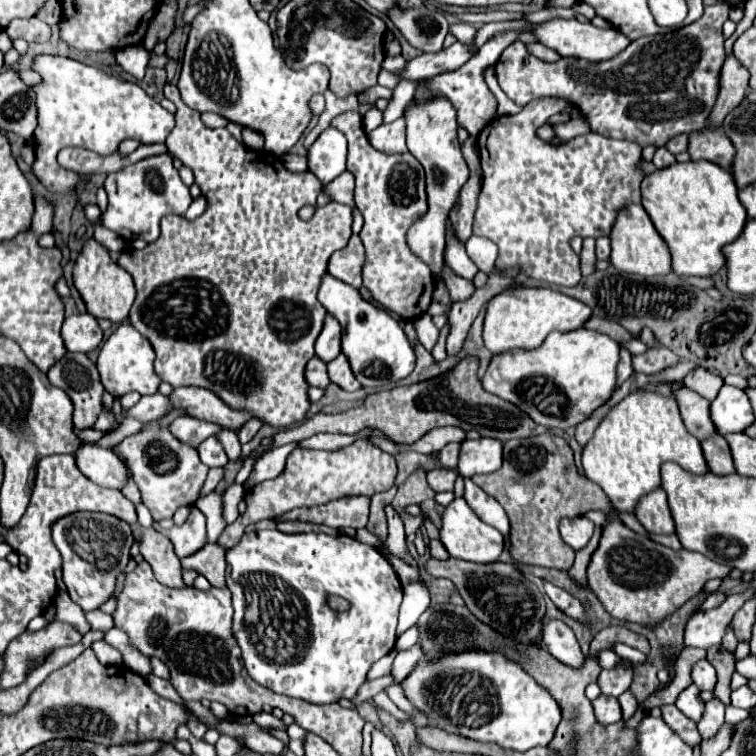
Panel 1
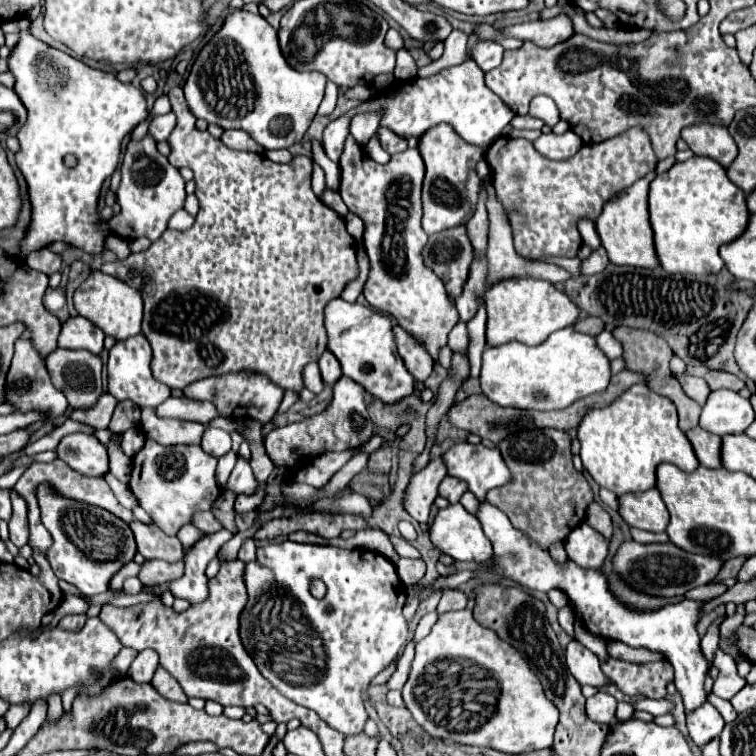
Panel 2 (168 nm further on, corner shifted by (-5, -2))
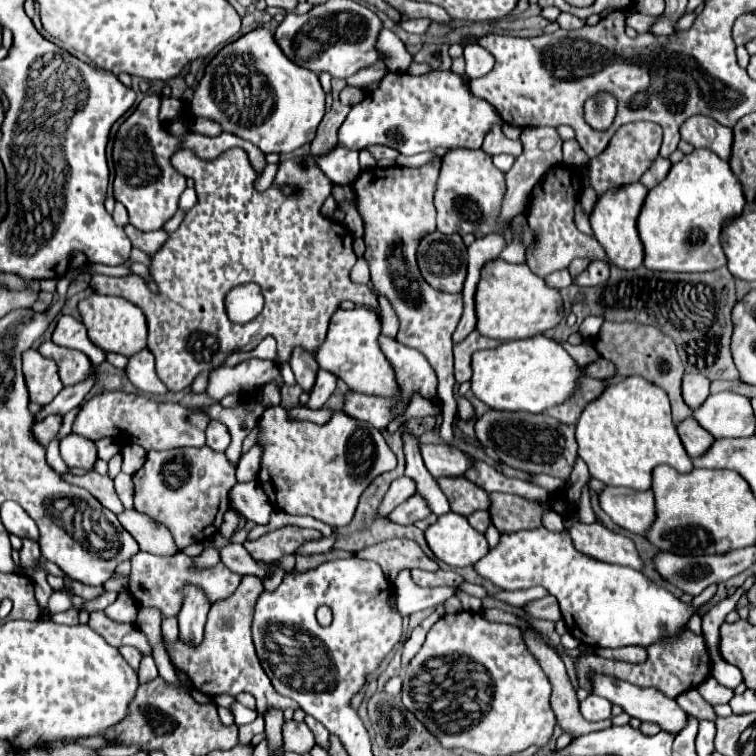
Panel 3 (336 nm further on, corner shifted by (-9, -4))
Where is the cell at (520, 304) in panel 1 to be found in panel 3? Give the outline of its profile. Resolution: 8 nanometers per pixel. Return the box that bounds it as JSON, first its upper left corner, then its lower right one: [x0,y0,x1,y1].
[475,258,565,342]

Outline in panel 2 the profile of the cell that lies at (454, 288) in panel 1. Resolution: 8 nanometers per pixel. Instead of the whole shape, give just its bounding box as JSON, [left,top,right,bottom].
[423,226,473,298]

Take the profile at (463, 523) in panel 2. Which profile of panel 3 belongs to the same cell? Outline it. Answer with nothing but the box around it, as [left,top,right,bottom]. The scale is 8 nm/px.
[425,512,487,566]

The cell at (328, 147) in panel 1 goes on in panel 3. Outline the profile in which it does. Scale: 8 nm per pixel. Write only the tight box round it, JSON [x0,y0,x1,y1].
[339,70,503,156]

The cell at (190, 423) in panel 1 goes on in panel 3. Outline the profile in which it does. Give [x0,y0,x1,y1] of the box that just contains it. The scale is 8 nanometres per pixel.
[73,392,209,450]

